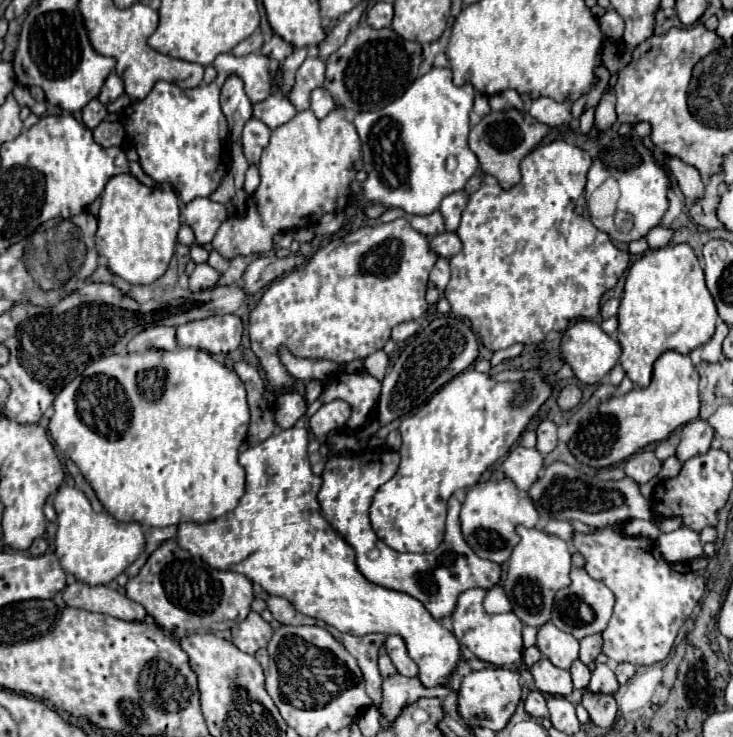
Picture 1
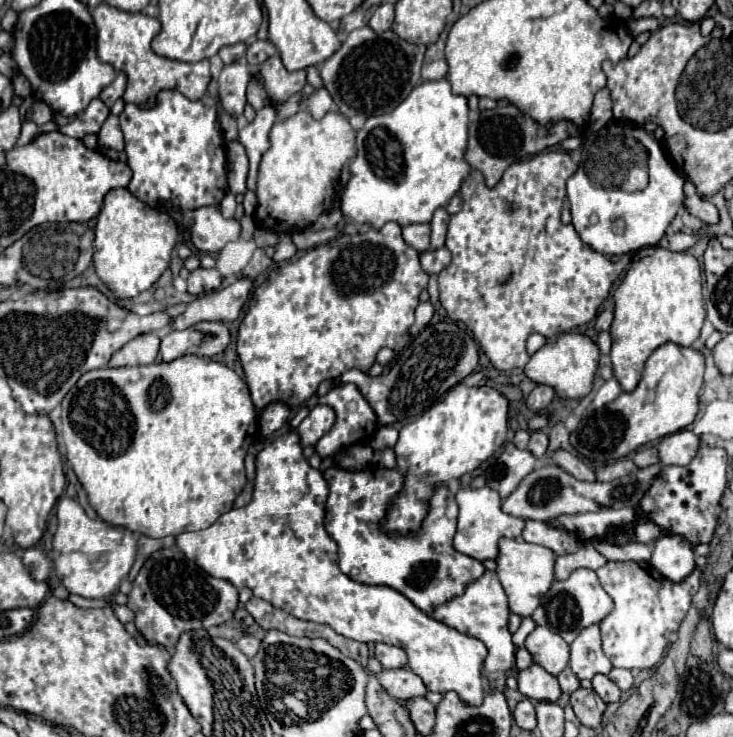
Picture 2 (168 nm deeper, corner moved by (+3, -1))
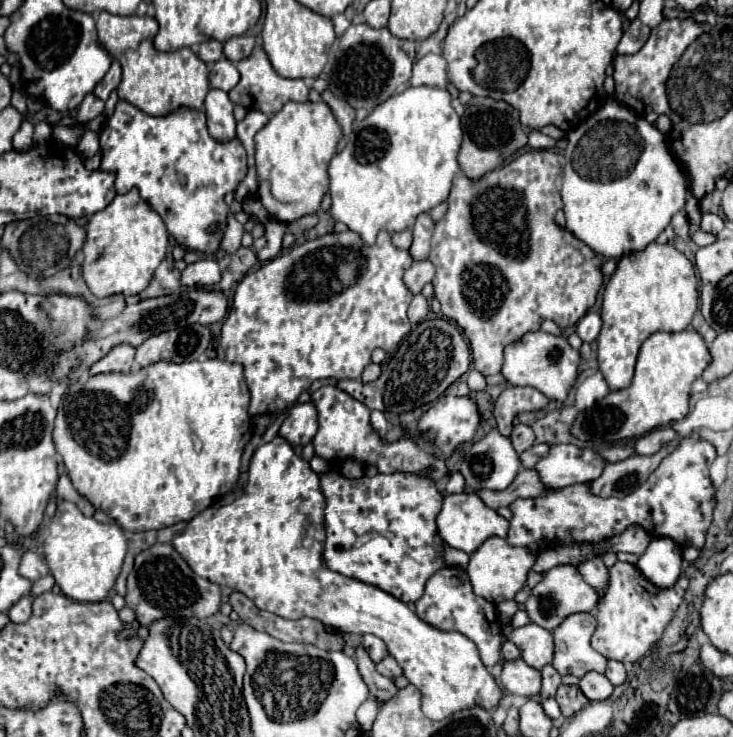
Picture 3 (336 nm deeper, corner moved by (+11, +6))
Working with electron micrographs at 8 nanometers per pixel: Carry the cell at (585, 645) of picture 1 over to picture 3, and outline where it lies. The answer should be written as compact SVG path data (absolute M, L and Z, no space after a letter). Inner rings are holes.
M593 612L569 614L555 630L555 658L553 668L565 676L573 674L581 678L583 674L595 670L605 672L607 658L591 648L591 636L597 628Z

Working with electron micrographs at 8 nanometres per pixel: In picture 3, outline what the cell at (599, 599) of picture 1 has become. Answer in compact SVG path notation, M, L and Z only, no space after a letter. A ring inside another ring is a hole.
M571 564L555 566L549 572L545 572L543 580L533 588L531 596L525 602L531 622L535 622L547 630L553 630L553 626L559 626L569 614L591 612L591 610L595 610L595 606L597 606L597 592L581 578L577 568Z

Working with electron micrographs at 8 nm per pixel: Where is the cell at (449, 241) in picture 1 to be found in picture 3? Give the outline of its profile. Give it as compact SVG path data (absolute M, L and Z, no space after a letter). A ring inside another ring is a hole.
M431 260L413 262L411 268L405 272L405 284L413 294L421 294L423 286L429 284L433 276L435 276L435 266L431 264Z

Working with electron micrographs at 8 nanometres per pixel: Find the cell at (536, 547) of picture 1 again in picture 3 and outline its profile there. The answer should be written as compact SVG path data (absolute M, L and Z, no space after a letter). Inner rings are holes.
M487 538L471 556L469 556L469 564L467 564L467 574L473 586L473 592L489 602L505 602L515 598L515 594L523 588L525 580L527 580L527 572L533 566L535 558L533 554L529 554L529 550L521 550L521 548L513 548L507 544L507 540L503 538Z

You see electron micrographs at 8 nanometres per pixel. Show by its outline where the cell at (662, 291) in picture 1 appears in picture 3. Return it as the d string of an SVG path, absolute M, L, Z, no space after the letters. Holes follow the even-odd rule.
M649 244L645 250L623 256L617 264L617 270L613 272L611 280L607 282L603 290L603 308L601 308L601 320L603 328L597 338L597 360L599 370L603 378L607 380L611 390L623 390L633 380L633 368L635 358L639 352L639 346L649 338L653 332L681 332L691 324L691 318L699 306L699 290L697 290L697 278L693 264L687 260L685 254L675 250L669 244Z

